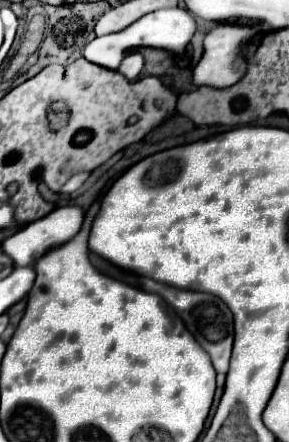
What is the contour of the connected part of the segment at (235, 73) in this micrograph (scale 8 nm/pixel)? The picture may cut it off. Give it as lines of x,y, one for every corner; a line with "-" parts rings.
219,25
209,31
205,37
205,53
193,69
193,83
211,87
237,83
245,75
243,47
251,37
253,31
241,25

